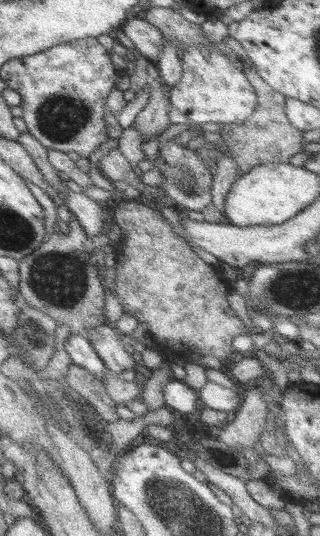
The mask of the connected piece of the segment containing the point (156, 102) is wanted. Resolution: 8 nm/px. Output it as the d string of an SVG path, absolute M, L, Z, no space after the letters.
M159 77L151 81L148 102L141 111L138 111L130 123L130 126L139 133L142 143L149 142L149 138L158 136L170 125L167 119L170 115L168 114L169 103L165 93L163 93L163 87L167 86L161 82Z

